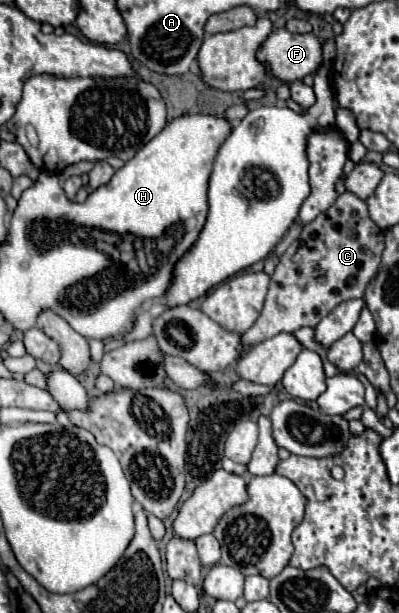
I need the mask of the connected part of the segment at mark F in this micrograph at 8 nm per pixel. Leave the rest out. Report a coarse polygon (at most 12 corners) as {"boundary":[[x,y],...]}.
{"boundary":[[273,30],[257,58],[295,82],[321,66],[321,40]]}

